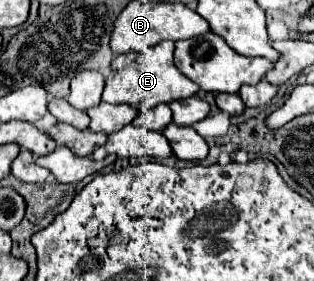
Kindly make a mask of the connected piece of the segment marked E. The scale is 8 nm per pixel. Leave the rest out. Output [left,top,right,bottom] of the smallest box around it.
[102,41,198,107]

